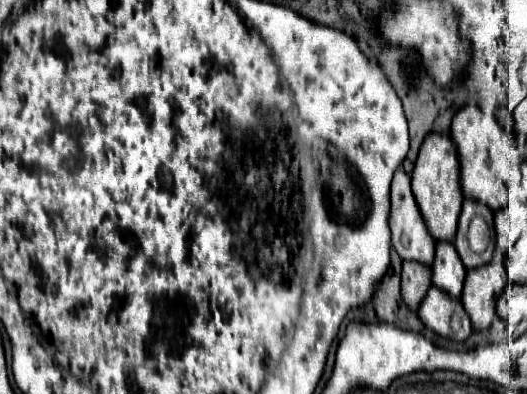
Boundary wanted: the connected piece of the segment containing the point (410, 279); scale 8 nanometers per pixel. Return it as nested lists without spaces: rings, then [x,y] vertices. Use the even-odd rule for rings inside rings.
[[[403,262],[401,294],[411,310],[419,310],[419,304],[423,302],[429,286],[431,286],[431,266],[423,266],[421,262]]]

